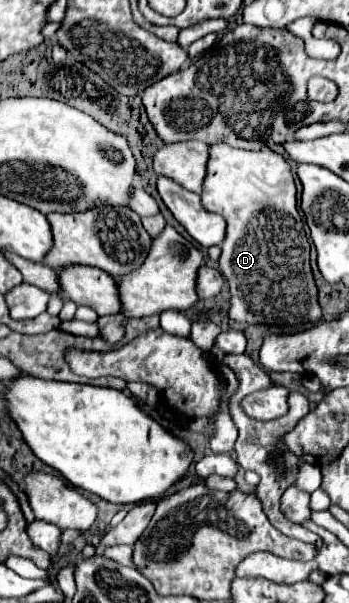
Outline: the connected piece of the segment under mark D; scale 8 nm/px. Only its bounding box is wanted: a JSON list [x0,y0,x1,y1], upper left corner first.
[201,143,321,325]

